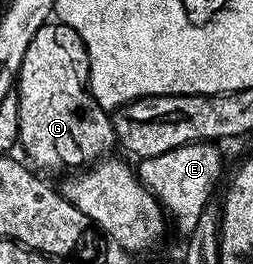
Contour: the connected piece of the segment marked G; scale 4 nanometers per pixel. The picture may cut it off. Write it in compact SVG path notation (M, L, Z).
M48 21L44 27L37 29L37 37L29 41L29 49L25 49L25 61L21 61L21 69L17 76L17 94L19 96L18 146L21 151L23 147L24 153L27 154L26 162L32 168L40 172L59 171L62 167L83 169L104 158L110 152L107 150L116 146L111 115L103 110L103 104L97 102L89 90L87 47L69 25Z

